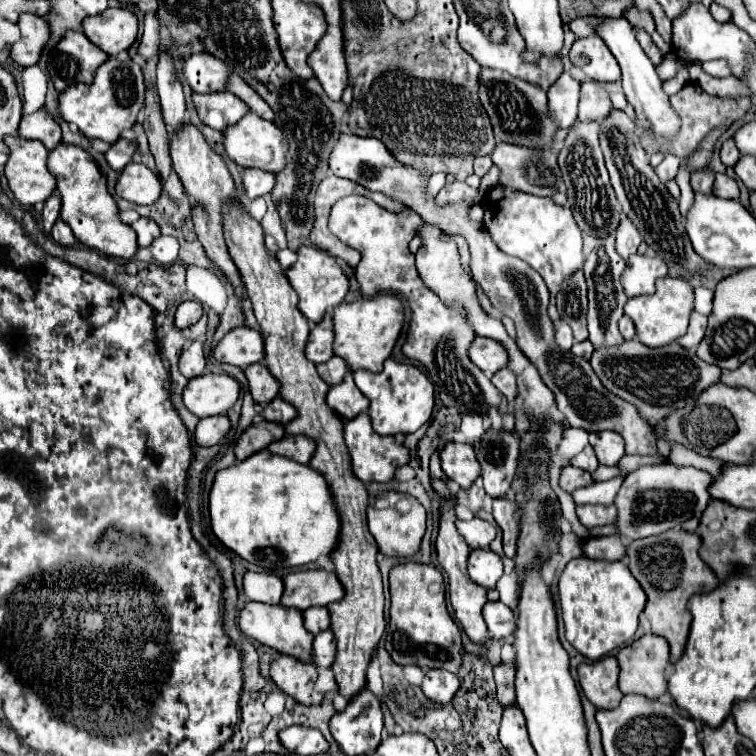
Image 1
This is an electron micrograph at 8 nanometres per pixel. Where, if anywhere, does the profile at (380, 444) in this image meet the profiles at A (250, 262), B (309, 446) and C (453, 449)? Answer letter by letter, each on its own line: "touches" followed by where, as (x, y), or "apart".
A: touches (350, 456)
B: apart
C: apart

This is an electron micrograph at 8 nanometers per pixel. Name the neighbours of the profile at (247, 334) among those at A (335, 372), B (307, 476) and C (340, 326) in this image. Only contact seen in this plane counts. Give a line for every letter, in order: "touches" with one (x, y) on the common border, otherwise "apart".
A: apart
B: apart
C: apart

